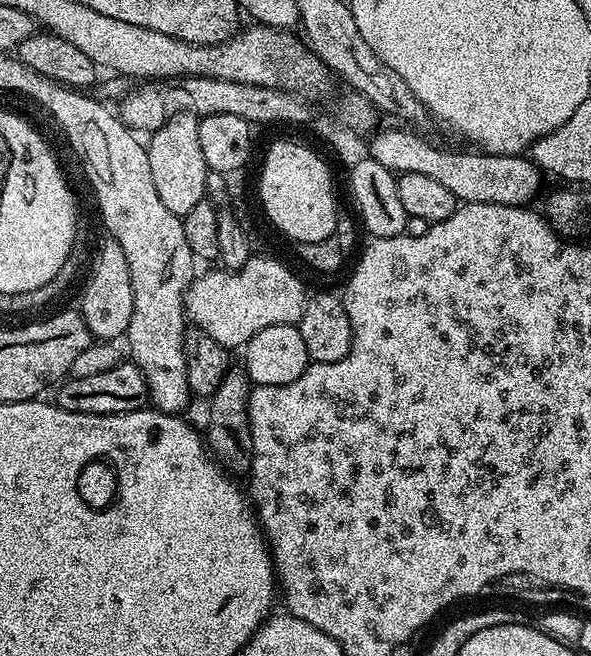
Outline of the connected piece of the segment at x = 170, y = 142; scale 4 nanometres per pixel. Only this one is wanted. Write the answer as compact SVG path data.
M180 112L169 118L160 129L151 133L147 141L150 175L154 182L154 190L158 190L158 199L162 206L170 210L170 214L184 217L198 206L198 202L206 199L210 170L206 166L206 158L202 158L202 146L198 143L198 126L200 120L192 112Z

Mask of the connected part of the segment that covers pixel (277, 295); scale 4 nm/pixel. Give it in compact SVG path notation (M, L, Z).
M253 254L239 270L219 270L197 275L184 295L187 319L214 342L229 350L247 344L258 330L275 324L299 325L304 309L304 284L284 264L268 256Z

